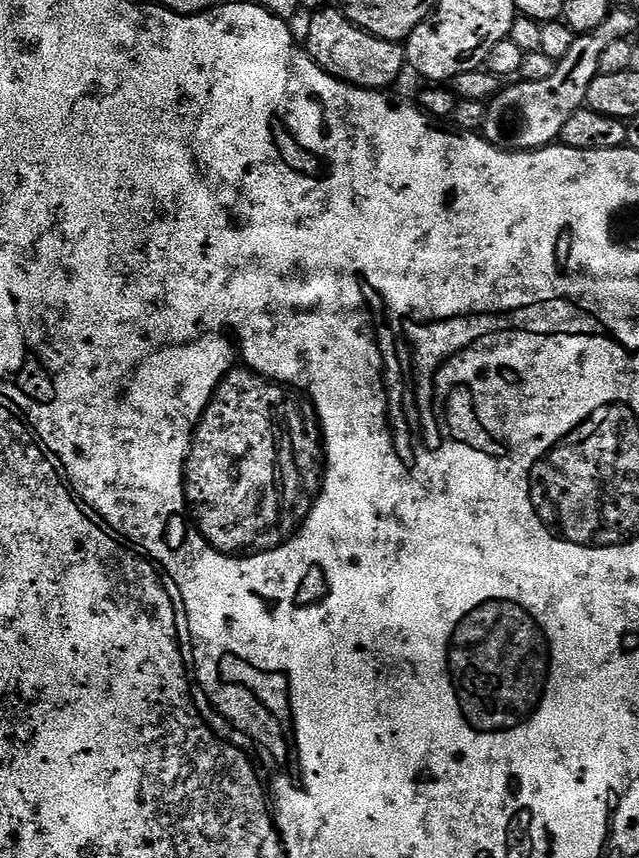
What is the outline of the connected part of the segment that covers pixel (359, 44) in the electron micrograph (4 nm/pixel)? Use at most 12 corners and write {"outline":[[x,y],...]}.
{"outline":[[339,7],[309,16],[306,51],[356,88],[391,89],[399,43],[364,32]]}

